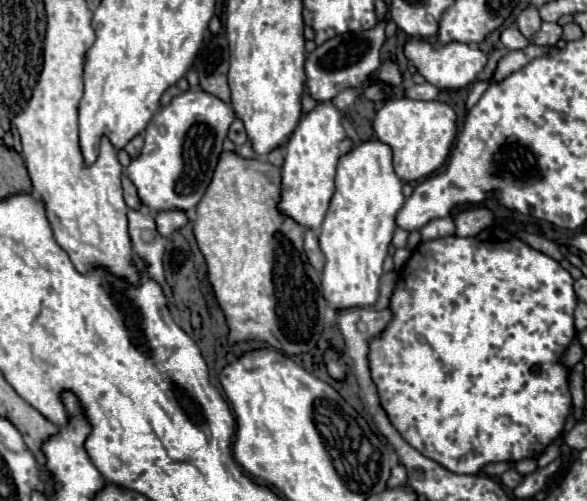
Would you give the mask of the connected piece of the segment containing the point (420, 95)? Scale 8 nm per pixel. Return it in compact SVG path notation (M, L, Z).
M423 83L423 85L411 85L407 89L407 97L409 99L423 99L423 101L431 101L431 99L437 99L439 95L439 89L435 89L435 85L431 83Z

